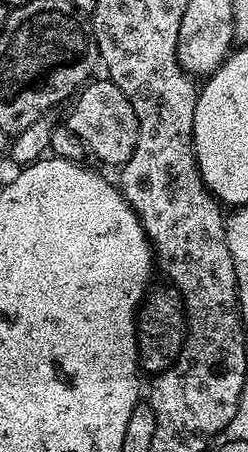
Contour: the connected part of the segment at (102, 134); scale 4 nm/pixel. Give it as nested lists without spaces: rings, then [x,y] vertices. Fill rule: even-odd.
[[[108,79],[90,80],[81,86],[79,92],[72,98],[69,109],[67,128],[85,144],[86,150],[93,153],[101,161],[120,167],[135,151],[139,135],[139,121],[135,119],[135,111],[131,111],[131,103],[127,103],[127,95],[115,87]]]

